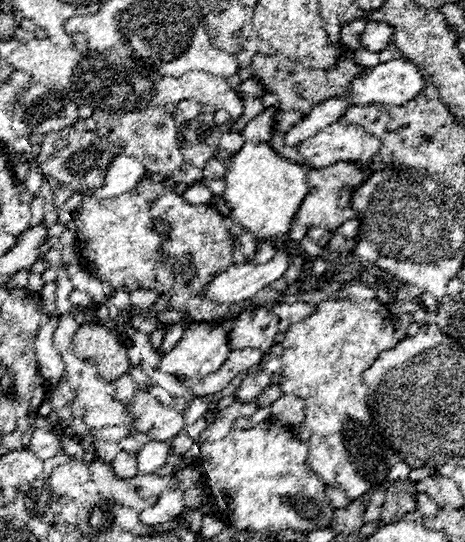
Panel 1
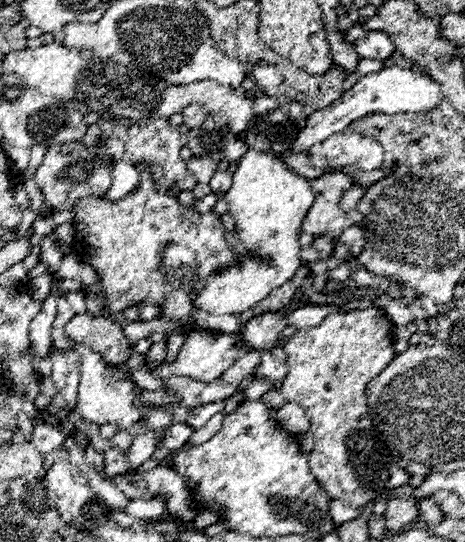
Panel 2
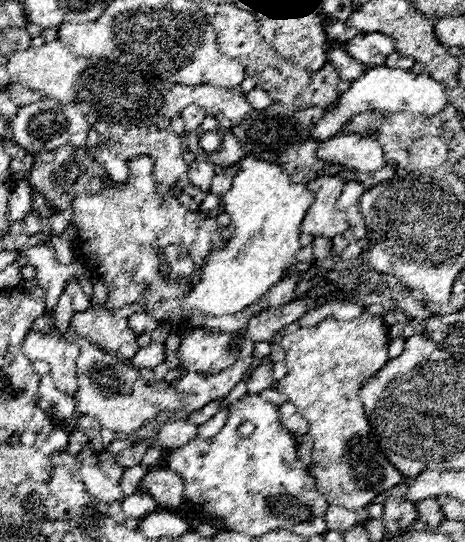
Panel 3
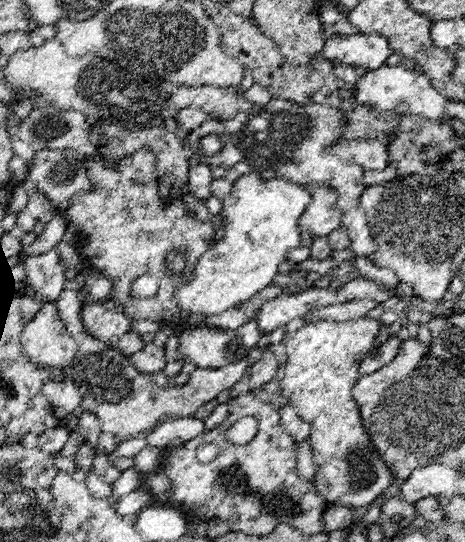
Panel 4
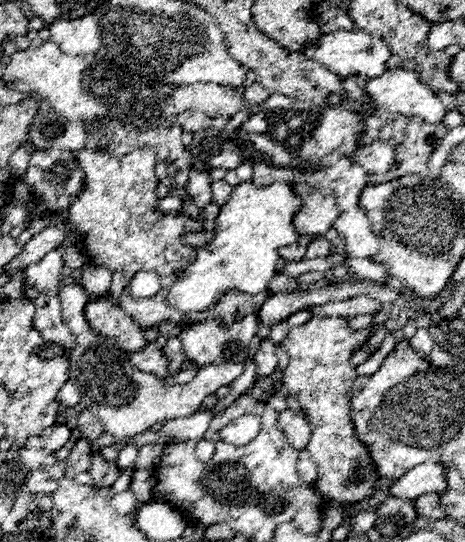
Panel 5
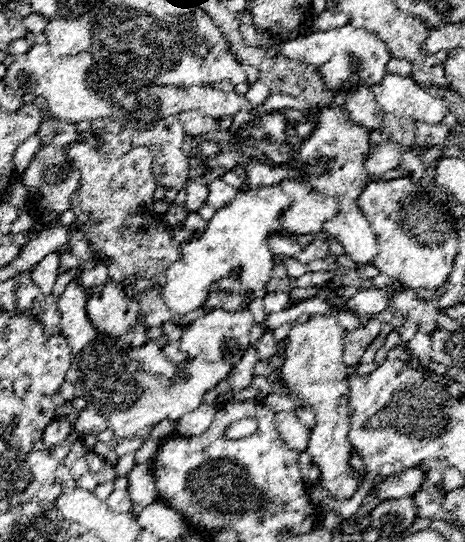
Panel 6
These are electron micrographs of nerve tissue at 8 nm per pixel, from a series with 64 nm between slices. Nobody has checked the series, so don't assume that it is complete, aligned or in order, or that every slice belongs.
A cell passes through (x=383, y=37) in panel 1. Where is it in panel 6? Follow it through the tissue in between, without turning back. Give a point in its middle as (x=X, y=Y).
(x=347, y=57)

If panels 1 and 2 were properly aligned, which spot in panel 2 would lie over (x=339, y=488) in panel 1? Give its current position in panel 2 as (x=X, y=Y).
(x=344, y=496)

